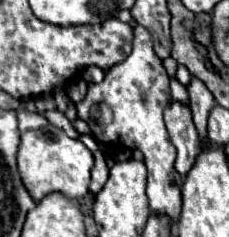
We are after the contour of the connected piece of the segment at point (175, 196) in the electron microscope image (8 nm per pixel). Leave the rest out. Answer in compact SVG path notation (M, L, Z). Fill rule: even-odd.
M135 26L135 40L133 40L133 52L119 64L115 64L111 70L105 72L105 78L101 84L91 84L87 90L87 96L77 104L77 114L81 120L85 120L97 142L101 144L123 144L129 150L141 150L143 158L145 158L145 166L147 166L147 197L151 212L155 214L167 214L173 220L179 220L181 214L181 176L177 174L177 170L173 168L175 164L175 148L169 140L169 134L165 130L165 122L163 122L163 110L171 104L171 92L169 92L169 76L163 68L163 62L157 58L157 54L153 52L153 38L149 36L149 30L143 26ZM95 106L109 106L113 118L109 124L99 124L93 116L91 110Z

